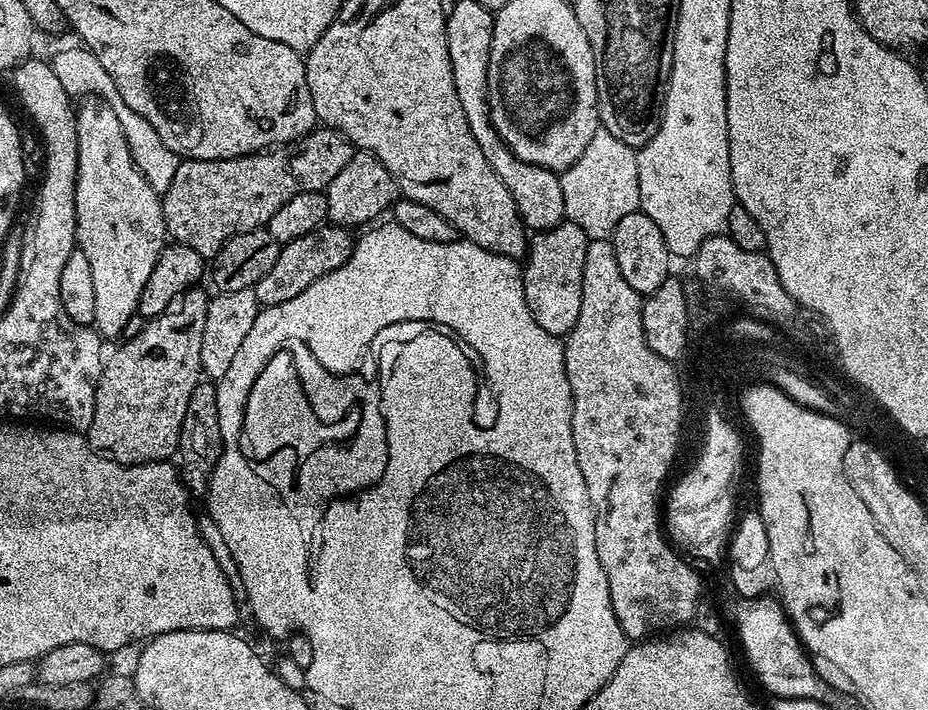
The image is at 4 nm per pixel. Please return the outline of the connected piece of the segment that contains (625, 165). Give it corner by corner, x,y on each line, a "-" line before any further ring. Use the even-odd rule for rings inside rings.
602,126
596,129
582,156
561,173
564,215
569,223
582,226
589,239
609,239
618,222
640,206
635,149
618,140

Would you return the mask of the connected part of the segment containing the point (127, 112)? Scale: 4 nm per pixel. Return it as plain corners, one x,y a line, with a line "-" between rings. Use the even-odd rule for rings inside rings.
75,47
64,48
56,57
51,57
50,63
54,74
58,74
58,79
61,80
62,86
68,91
69,96
99,98
108,104
110,110
114,110
114,114
118,114
118,122
122,122
122,130
126,134
130,154
134,158
138,170
146,178
146,182
150,182
152,189
161,194
170,190
170,181
173,180
174,173
178,170
181,157
176,156
174,150
170,150
170,146
166,146
166,142
162,142
162,138
158,138
158,130
154,130
154,126
150,126
150,122
146,122
146,118
142,118
142,114
134,114
134,110
130,110
130,106
126,106
126,102
122,102
113,80
110,79
110,74
106,74
106,69
102,67
102,62
98,62
98,58
94,58
94,54
87,48

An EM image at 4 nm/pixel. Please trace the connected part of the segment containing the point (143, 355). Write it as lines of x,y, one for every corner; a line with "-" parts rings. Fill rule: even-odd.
197,286
183,292
161,316
151,317
145,323
142,334
124,340
116,353
109,355
98,382
94,402
94,422
90,422
86,439
97,452
118,461
119,464
152,464
156,460
167,461
177,455
182,434
182,422
186,418
186,406
194,386
200,383
200,355
202,354
202,330
206,326
206,310
209,293

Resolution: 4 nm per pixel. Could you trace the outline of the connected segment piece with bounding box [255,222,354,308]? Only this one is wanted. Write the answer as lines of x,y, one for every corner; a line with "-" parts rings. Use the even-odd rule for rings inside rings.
325,222
319,228
310,230
310,234
302,234
302,238
294,238
294,242
283,245
273,268
262,277
262,282
256,284
256,300
260,307
278,306
282,302
290,302
290,298
298,298
298,294
302,294
310,282
318,282
318,278
338,270
338,266
346,263
353,243
354,236
349,229

